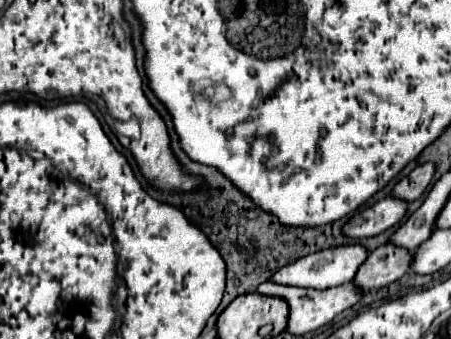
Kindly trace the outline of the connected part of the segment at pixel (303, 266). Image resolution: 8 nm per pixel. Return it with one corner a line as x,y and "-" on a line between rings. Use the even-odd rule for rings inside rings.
343,244
343,246
327,248
323,252
315,252
311,256
305,256
303,260
297,260
295,264
275,272
275,276
271,280
277,284
325,290
325,288
341,286
343,282
351,282
359,270
359,266
363,264
363,260
367,260
367,256
369,256
369,250
363,244

